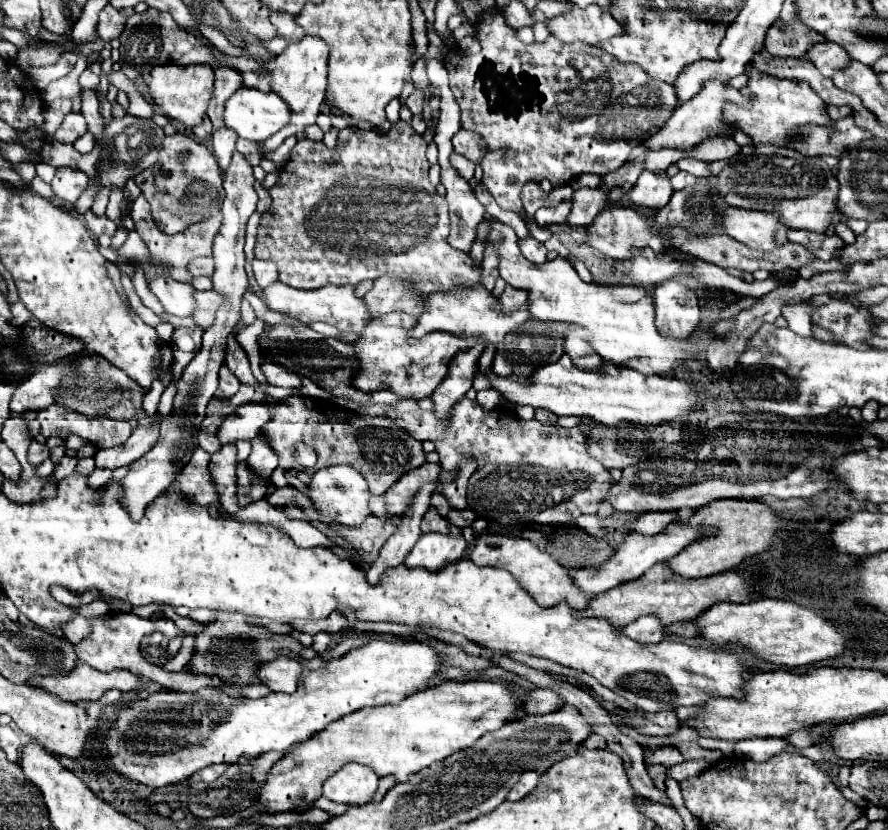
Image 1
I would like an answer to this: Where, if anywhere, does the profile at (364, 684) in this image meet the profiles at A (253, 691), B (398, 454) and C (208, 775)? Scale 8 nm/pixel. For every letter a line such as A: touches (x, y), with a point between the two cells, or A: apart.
A: touches (257, 698)
B: apart
C: touches (210, 765)

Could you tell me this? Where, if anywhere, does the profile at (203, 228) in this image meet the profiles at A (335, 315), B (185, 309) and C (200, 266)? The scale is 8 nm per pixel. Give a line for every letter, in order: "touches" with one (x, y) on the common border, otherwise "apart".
A: apart
B: touches (171, 278)
C: touches (192, 260)

